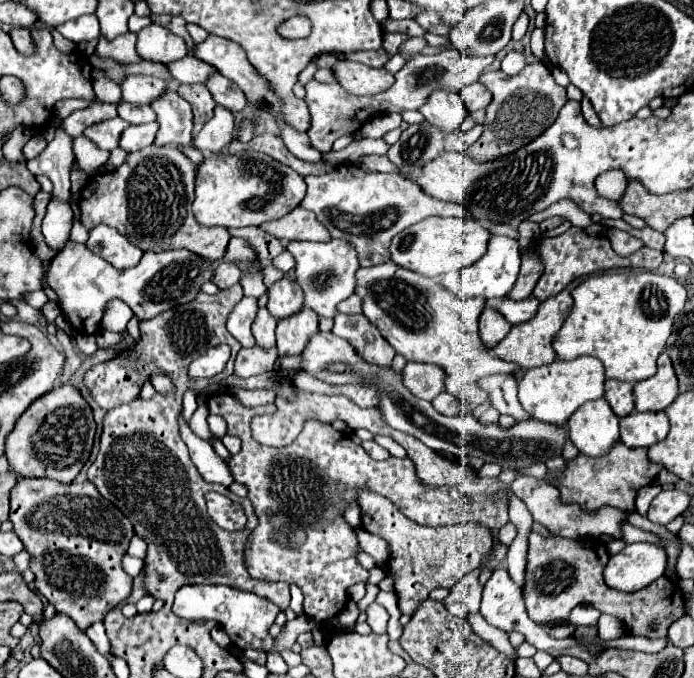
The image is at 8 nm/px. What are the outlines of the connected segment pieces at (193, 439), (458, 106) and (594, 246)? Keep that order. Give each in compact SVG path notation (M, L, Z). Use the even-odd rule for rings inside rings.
M180 418L180 436L190 450L192 462L196 464L198 472L202 474L202 478L206 482L218 482L224 486L232 484L232 474L228 474L228 462L216 454L216 450L212 448L210 442L198 438L188 428L188 424L182 422L182 418Z
M436 90L434 94L430 94L428 102L420 108L420 112L430 124L442 128L444 132L456 130L468 116L460 94L450 90Z
M568 228L566 232L558 234L558 236L546 236L536 240L532 246L524 246L520 248L520 256L534 252L542 266L544 272L538 280L538 284L534 286L534 296L538 300L546 300L550 296L556 296L558 292L562 292L572 280L586 276L586 274L596 274L596 272L604 272L604 270L612 270L612 268L644 268L644 270L656 270L662 264L662 252L660 250L652 250L652 248L640 248L638 252L634 252L632 256L618 256L612 246L608 236L590 236L586 234L582 228Z

